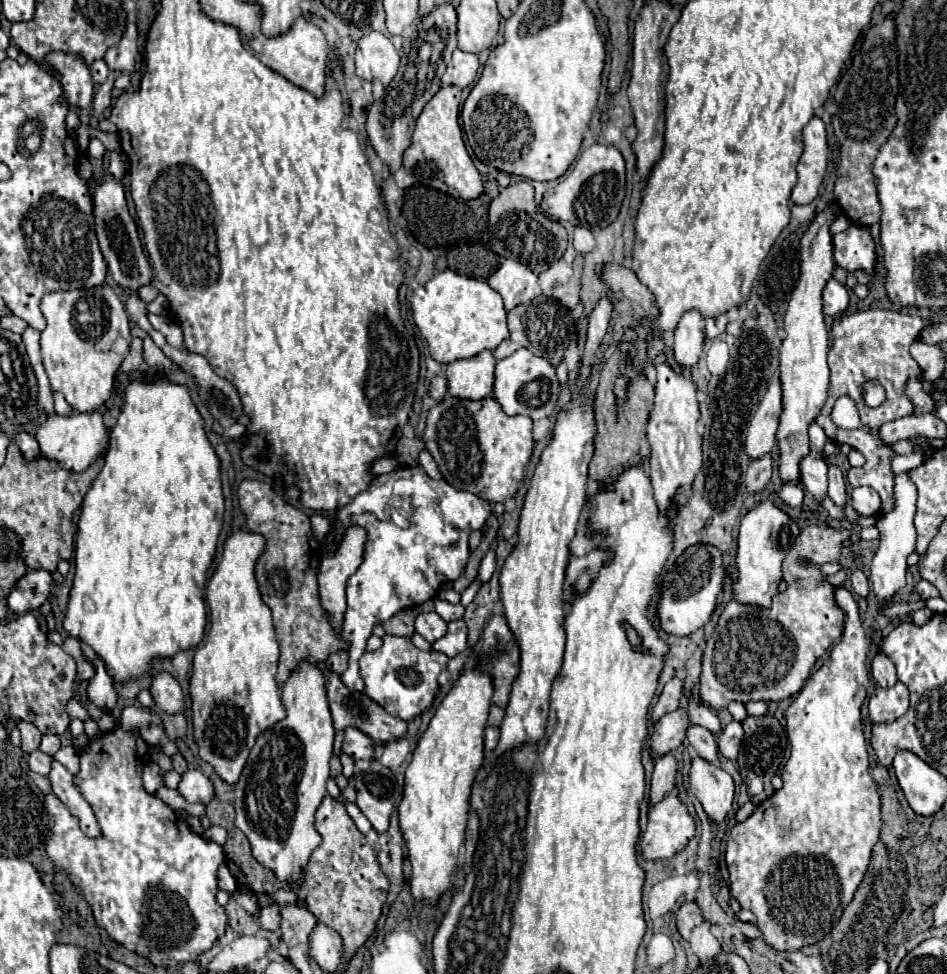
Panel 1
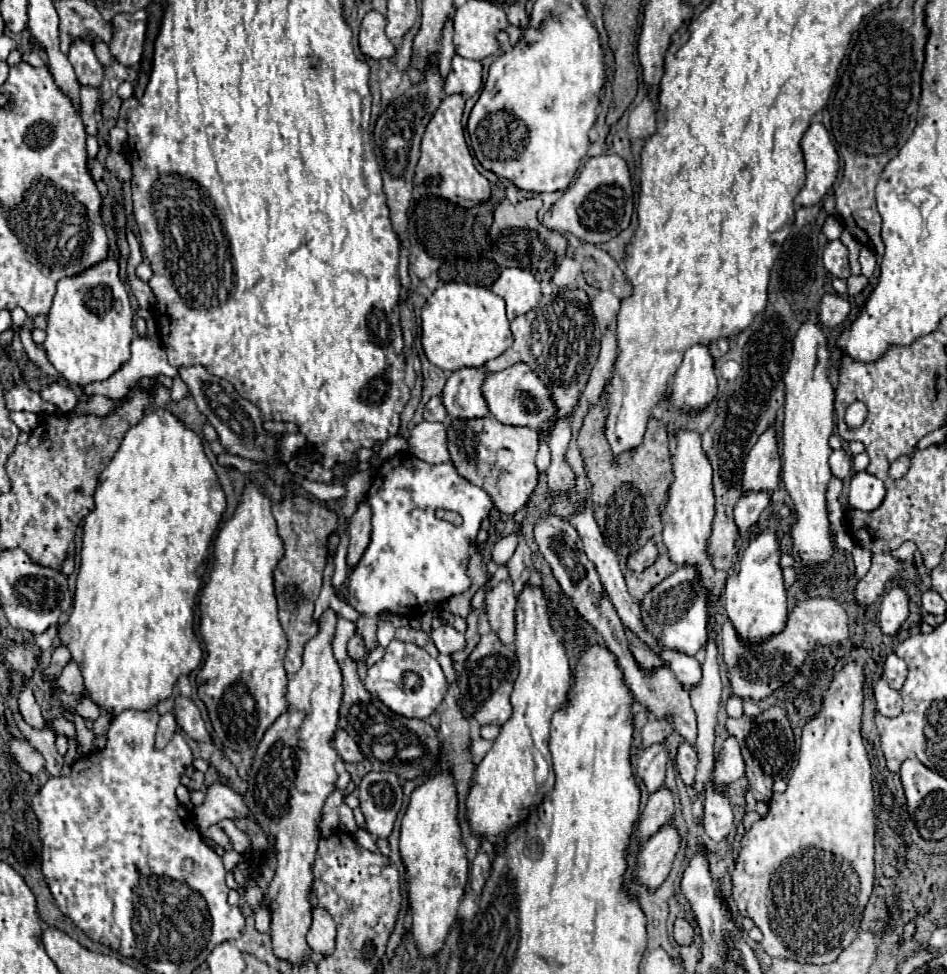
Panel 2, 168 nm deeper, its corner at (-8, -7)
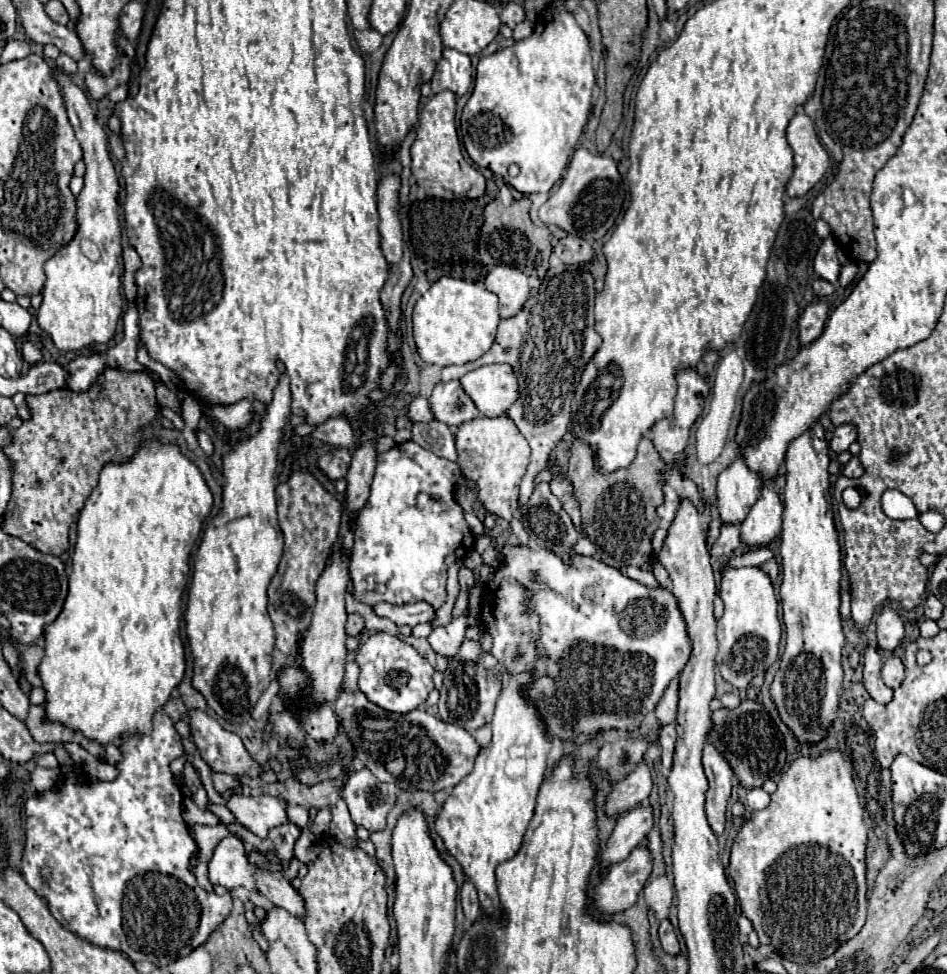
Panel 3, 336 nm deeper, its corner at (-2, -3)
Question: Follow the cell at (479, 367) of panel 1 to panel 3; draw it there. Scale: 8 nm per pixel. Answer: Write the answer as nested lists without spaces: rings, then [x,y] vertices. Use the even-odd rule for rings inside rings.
[[[459,381],[437,383],[429,397],[429,407],[433,417],[445,425],[461,425],[479,417],[479,411],[473,407],[469,395],[461,391]]]

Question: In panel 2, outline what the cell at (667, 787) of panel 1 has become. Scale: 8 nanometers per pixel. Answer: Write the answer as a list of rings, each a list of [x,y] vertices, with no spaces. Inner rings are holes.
[[[659,787],[647,801],[645,805],[645,811],[641,813],[641,819],[639,819],[639,839],[647,839],[651,837],[651,833],[655,833],[659,827],[663,827],[671,815],[675,811],[675,799],[673,799],[673,793],[669,787]]]

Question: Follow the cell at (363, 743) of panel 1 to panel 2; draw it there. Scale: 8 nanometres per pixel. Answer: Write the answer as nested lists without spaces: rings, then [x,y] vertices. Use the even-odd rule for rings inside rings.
[[[339,729],[335,735],[335,749],[339,751],[339,755],[345,763],[361,763],[363,761],[363,753],[361,753],[359,745],[343,729]]]

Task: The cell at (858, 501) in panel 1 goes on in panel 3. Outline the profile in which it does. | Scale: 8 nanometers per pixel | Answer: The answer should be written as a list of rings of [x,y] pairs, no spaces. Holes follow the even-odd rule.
[[[851,457],[851,461],[843,467],[843,475],[845,477],[855,477],[855,479],[863,475],[863,467],[861,467],[859,457]]]

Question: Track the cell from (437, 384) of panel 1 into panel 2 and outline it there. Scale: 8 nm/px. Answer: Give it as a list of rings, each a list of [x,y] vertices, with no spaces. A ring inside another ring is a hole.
[[[431,397],[427,407],[425,407],[425,419],[427,421],[445,421],[447,419],[447,411],[445,411],[445,405],[441,401],[441,397]]]

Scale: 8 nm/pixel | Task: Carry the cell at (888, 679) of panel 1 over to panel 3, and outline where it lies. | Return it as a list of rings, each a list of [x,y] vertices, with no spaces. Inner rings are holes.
[[[887,657],[887,661],[883,663],[883,681],[887,687],[897,689],[903,683],[903,675],[905,673],[905,665],[899,657]]]

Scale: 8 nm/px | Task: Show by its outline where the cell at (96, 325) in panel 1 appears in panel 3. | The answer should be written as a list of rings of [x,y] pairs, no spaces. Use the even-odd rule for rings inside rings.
[[[55,71],[55,79],[63,89],[65,109],[75,135],[83,149],[85,185],[77,195],[77,231],[69,243],[59,247],[51,259],[45,261],[47,281],[43,285],[43,303],[37,311],[41,329],[53,339],[61,351],[77,351],[91,345],[103,345],[115,335],[121,317],[121,227],[117,213],[119,181],[113,161],[107,151],[107,133],[95,121],[95,113],[85,93],[65,75]]]

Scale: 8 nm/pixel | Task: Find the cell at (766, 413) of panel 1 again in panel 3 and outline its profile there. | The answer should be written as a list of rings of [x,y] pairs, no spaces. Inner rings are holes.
[[[737,457],[717,481],[717,511],[721,521],[727,525],[743,523],[749,509],[759,499],[761,483],[761,477],[753,475],[743,459]]]

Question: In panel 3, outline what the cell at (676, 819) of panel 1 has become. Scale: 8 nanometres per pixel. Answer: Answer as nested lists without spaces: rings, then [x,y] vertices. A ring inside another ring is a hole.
[[[637,847],[631,855],[615,863],[595,889],[595,909],[599,913],[619,913],[635,905],[639,891],[651,875],[651,855],[647,847]]]

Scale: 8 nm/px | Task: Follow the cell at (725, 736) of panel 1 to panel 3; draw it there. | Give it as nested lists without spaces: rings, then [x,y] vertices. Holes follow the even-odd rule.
[[[707,743],[703,749],[703,769],[709,779],[707,789],[707,819],[715,835],[721,835],[725,829],[725,813],[727,813],[727,799],[731,795],[731,779],[733,769],[725,759],[721,759],[721,753]]]

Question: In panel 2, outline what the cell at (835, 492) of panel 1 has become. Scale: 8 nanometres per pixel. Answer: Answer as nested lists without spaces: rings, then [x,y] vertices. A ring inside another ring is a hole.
[[[843,449],[833,451],[833,455],[829,457],[829,467],[831,467],[833,477],[837,477],[837,479],[851,477],[851,457]]]

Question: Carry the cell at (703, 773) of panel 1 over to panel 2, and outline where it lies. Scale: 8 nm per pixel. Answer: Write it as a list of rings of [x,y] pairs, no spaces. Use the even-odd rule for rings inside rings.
[[[681,743],[681,747],[677,749],[677,769],[687,787],[693,787],[695,783],[697,763],[699,763],[699,755],[695,753],[695,749],[689,743]]]

